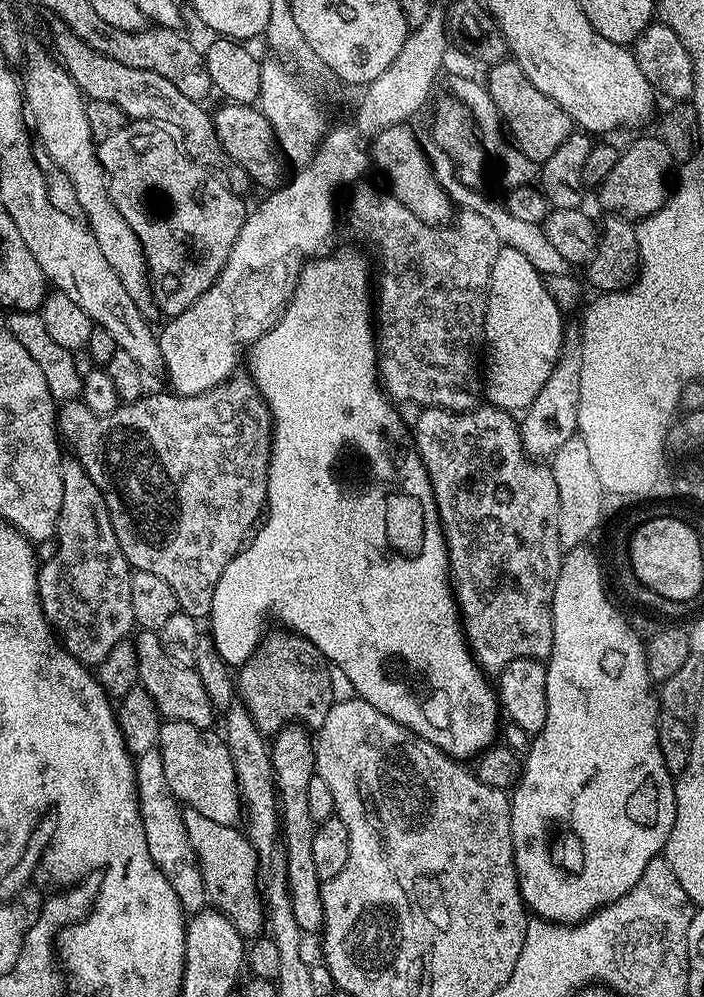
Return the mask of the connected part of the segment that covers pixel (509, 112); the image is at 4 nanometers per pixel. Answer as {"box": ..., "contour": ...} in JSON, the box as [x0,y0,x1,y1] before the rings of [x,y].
{"box":[486,58,574,162],"contour":[[[511,58],[491,65],[487,72],[486,87],[492,99],[492,108],[504,119],[511,143],[529,162],[542,162],[550,158],[550,154],[554,154],[554,150],[558,150],[558,146],[562,146],[562,142],[566,142],[566,138],[574,131],[566,110],[562,110],[558,102],[546,98],[546,94],[542,94],[542,90],[538,90],[534,82],[526,78],[522,66],[518,66]]]}

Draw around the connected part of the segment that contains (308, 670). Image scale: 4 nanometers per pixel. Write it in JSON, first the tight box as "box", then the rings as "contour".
{"box":[235,630,334,734],"contour":[[[279,630],[273,634],[265,635],[252,656],[242,665],[239,665],[239,674],[235,677],[235,691],[238,693],[239,703],[247,708],[250,718],[258,726],[258,730],[265,734],[275,734],[289,722],[296,722],[307,726],[309,729],[318,730],[331,710],[334,703],[330,690],[330,674],[328,673],[329,662],[310,642],[298,632],[291,630]]]}

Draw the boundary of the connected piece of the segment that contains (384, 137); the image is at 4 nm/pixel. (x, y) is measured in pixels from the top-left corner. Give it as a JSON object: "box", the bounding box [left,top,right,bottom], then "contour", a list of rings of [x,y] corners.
{"box":[370,123,454,224],"contour":[[[407,123],[394,124],[382,129],[370,140],[370,160],[382,175],[388,179],[387,187],[393,196],[397,196],[422,222],[427,224],[446,224],[454,215],[454,205],[444,187],[432,173],[429,153],[424,153],[420,140],[408,129]]]}

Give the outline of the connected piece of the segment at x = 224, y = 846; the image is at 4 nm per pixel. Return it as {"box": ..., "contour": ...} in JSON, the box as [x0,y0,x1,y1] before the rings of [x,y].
{"box":[183,807,266,937],"contour":[[[189,807],[183,809],[183,814],[190,846],[196,851],[196,860],[200,864],[207,903],[222,913],[241,936],[259,937],[266,928],[266,904],[262,899],[261,885],[260,888],[256,885],[258,857],[255,846],[239,827],[219,824]]]}

